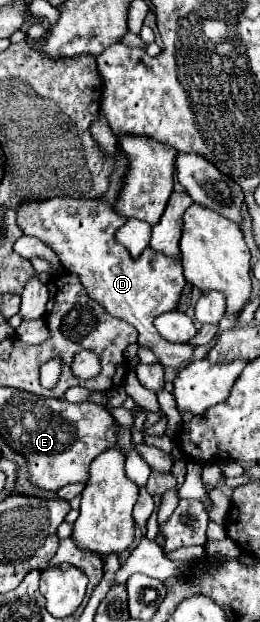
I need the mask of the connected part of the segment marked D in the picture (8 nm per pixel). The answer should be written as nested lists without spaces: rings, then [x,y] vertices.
[[[52,197],[46,201],[24,201],[18,209],[18,227],[24,235],[46,243],[68,273],[76,273],[90,299],[98,301],[112,317],[124,319],[136,327],[140,343],[146,345],[164,367],[182,367],[188,363],[190,345],[164,341],[154,329],[154,319],[176,308],[186,287],[180,257],[168,257],[148,249],[148,257],[130,257],[128,249],[116,241],[116,231],[126,223],[106,199]]]

